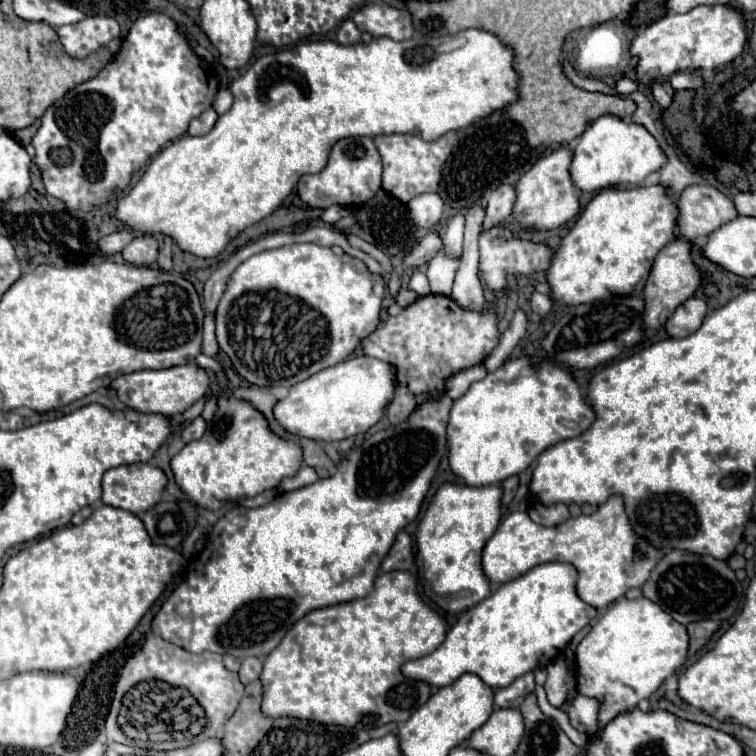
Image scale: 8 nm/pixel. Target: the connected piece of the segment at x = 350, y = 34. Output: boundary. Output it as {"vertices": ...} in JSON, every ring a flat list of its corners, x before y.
{"vertices":[[347,19,339,27,339,31,337,31,337,43,339,45,357,45,357,43,361,43,361,31,357,29,357,25,351,19]]}

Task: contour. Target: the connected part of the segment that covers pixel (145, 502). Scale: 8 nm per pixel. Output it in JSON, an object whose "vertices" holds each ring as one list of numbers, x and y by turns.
{"vertices":[[123,465,109,469,103,475,101,501,105,505,129,511,133,515,141,515,159,503,165,485,165,473,153,465]]}

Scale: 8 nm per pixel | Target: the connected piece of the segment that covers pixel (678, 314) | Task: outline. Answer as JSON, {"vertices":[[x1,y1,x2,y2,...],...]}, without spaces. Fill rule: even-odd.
{"vertices":[[691,297,685,303,681,303,675,313,667,319,665,323,665,331,669,337,685,337,691,335,693,331,697,331,697,327,701,327,703,317,705,317,707,305,701,297]]}

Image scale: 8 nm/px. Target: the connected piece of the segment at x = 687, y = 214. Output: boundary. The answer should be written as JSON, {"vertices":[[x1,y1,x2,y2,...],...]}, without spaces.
{"vertices":[[707,183,685,187,675,199,675,205,679,235,695,243,737,217,733,201]]}

